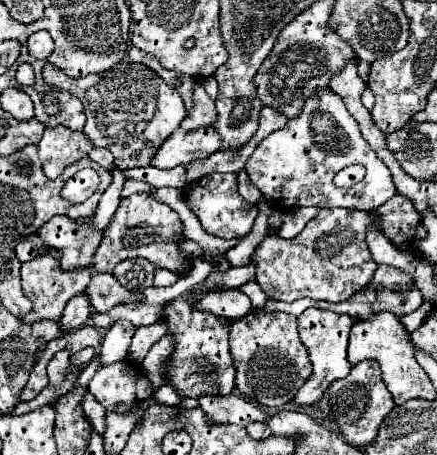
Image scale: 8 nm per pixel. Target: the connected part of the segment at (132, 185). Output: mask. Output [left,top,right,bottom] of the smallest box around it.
[121,179,154,198]

